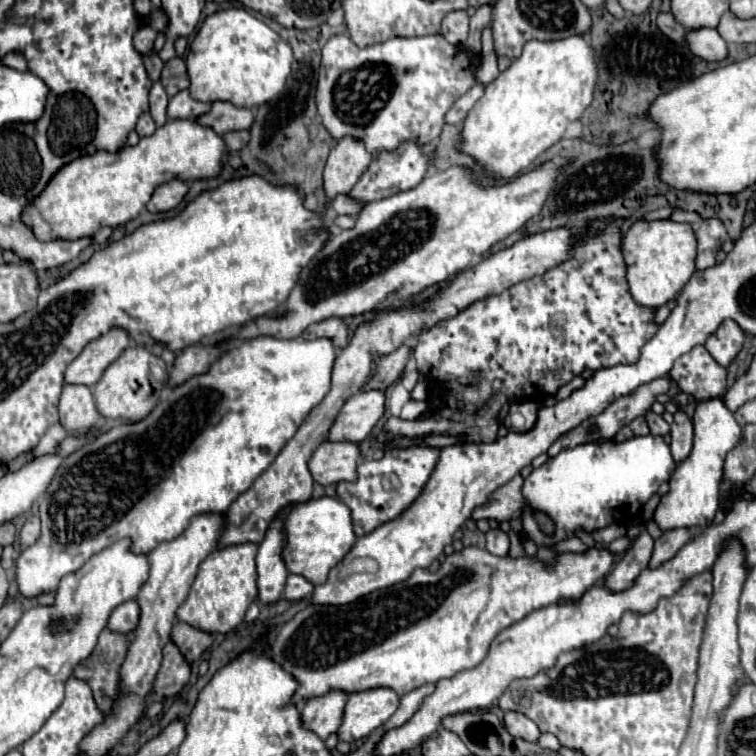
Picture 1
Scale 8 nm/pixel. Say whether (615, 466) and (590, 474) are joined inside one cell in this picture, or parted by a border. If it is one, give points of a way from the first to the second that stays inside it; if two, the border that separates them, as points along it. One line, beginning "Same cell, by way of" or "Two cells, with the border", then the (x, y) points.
Same cell, by way of (603, 472)

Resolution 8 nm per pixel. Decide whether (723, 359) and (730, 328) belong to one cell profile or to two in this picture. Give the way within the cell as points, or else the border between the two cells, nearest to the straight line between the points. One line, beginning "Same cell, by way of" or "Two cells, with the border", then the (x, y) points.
Same cell, by way of (726, 354)

